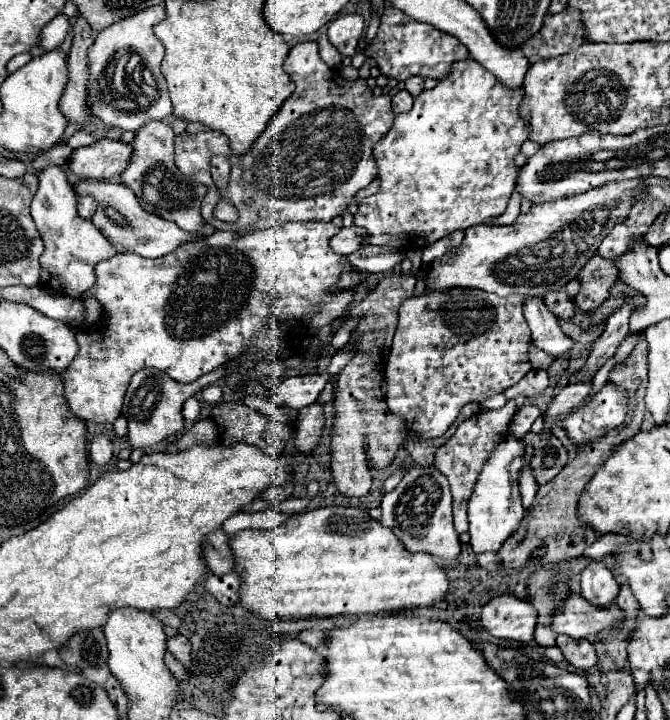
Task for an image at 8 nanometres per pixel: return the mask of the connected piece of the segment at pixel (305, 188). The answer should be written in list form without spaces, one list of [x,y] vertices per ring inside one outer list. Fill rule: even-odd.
[[[316,42],[296,44],[284,62],[284,70],[290,76],[290,80],[296,84],[296,90],[282,104],[282,108],[272,116],[268,128],[258,136],[258,140],[252,144],[252,148],[246,154],[242,156],[234,154],[230,150],[226,134],[222,136],[216,130],[206,130],[198,134],[184,132],[184,134],[178,134],[174,140],[176,166],[192,180],[208,186],[208,194],[202,200],[202,218],[216,230],[256,232],[256,230],[266,230],[286,222],[330,222],[332,218],[342,216],[350,200],[356,196],[356,192],[366,188],[376,178],[376,160],[372,156],[372,150],[374,150],[374,144],[378,144],[392,128],[394,112],[390,106],[390,96],[374,96],[372,88],[364,80],[356,80],[356,82],[342,80],[330,66],[326,66],[320,60]],[[214,154],[224,154],[230,158],[232,170],[230,170],[230,180],[226,190],[218,190],[210,176],[210,158]],[[218,200],[230,200],[238,208],[236,222],[226,224],[214,218],[212,210]]]

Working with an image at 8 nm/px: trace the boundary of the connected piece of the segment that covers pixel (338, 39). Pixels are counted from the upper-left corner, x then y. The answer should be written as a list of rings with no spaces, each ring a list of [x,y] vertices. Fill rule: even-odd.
[[[348,14],[336,18],[328,26],[328,40],[342,56],[354,56],[358,40],[364,30],[364,20],[360,14]]]

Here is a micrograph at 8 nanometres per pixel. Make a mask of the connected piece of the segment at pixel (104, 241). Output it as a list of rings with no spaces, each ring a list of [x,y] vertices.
[[[60,166],[44,168],[38,178],[40,188],[32,200],[32,218],[44,242],[44,252],[40,256],[42,284],[70,298],[82,298],[96,284],[94,266],[106,258],[112,258],[116,254],[116,248],[90,220],[78,216],[74,188],[66,180],[66,174]]]

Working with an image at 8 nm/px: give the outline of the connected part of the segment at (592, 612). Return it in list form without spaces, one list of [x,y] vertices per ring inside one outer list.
[[[570,594],[562,608],[554,614],[552,628],[558,634],[568,634],[574,640],[592,640],[600,632],[618,626],[624,612],[614,604],[610,608],[594,608],[580,594]]]

